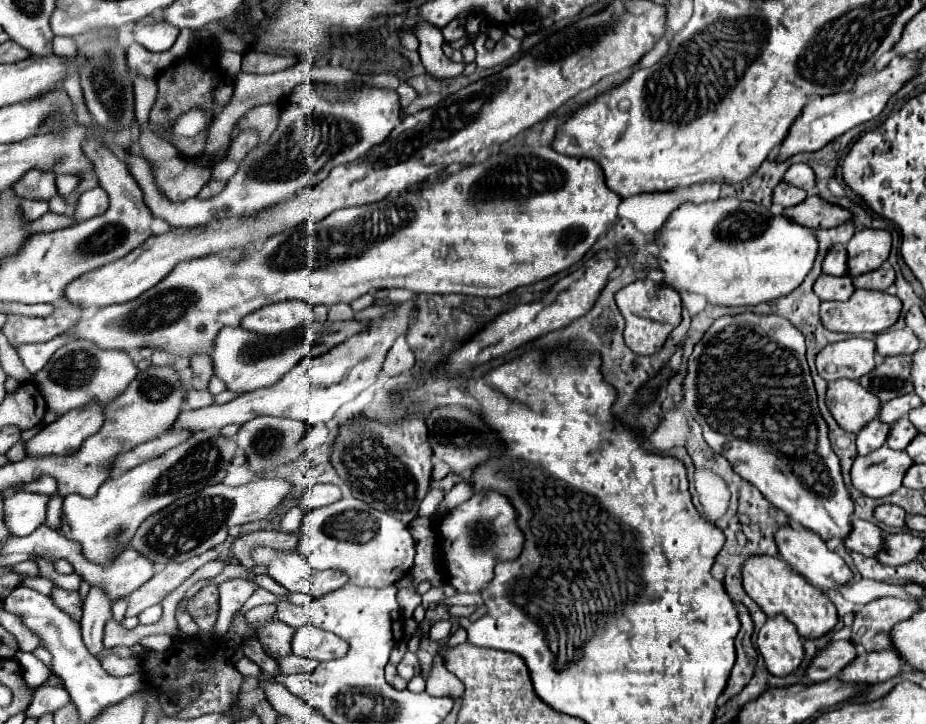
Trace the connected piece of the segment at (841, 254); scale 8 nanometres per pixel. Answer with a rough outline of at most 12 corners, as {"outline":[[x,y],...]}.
{"outline":[[835,244],[827,250],[823,272],[847,276],[845,246]]}

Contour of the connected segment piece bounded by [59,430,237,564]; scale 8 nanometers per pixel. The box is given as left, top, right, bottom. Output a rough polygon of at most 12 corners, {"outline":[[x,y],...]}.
{"outline":[[195,432],[67,496],[59,530],[109,564],[147,516],[223,482],[237,444]]}

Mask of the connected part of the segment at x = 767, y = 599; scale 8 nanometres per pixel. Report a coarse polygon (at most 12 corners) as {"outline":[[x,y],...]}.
{"outline":[[747,556],[743,588],[803,638],[837,624],[825,592],[777,556]]}

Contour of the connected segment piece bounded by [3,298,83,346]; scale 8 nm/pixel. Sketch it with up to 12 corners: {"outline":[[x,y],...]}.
{"outline":[[61,298],[47,318],[9,314],[3,334],[11,346],[47,342],[81,318]]}

